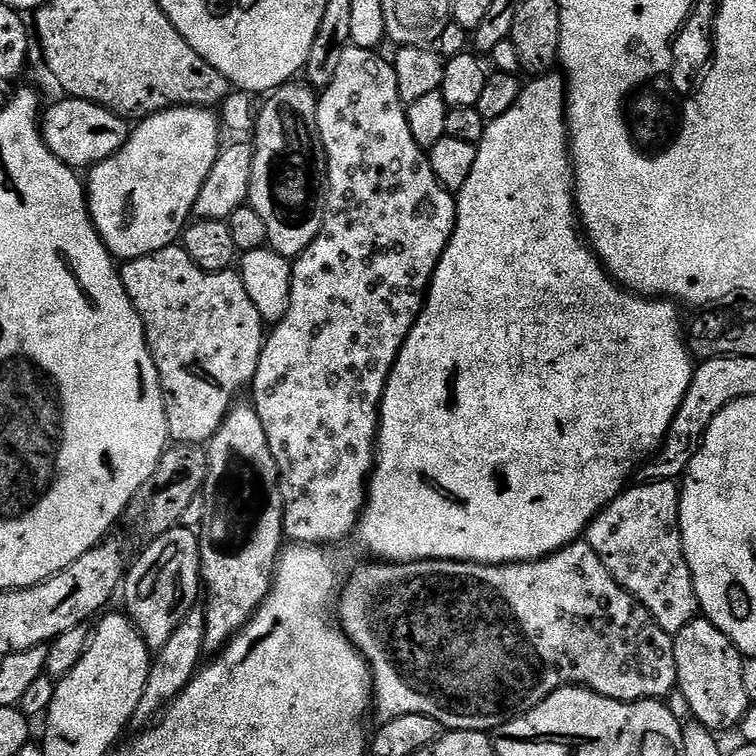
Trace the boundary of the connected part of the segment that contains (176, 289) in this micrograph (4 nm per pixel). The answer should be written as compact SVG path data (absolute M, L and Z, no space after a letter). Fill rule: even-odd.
M173 246L127 261L120 268L120 277L134 310L142 318L148 349L160 375L169 437L177 444L207 445L228 416L239 397L236 395L251 385L266 339L265 322L250 302L239 271L207 272L192 261L183 246Z

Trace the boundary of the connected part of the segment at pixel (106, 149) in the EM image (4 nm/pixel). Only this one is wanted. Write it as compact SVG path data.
M60 98L57 104L43 109L44 144L67 168L91 170L110 158L128 141L130 124L125 117L89 100Z

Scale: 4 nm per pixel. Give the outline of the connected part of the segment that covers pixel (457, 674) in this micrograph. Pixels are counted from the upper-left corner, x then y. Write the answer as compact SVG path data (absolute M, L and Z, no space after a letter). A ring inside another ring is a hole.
M573 542L561 548L553 556L543 556L541 560L534 560L531 564L475 564L474 562L462 562L461 560L413 560L411 564L397 564L395 562L372 562L376 564L364 564L352 577L347 577L346 583L338 593L338 624L344 629L344 635L351 640L352 645L364 655L364 660L368 664L368 669L372 672L372 690L374 693L374 712L380 715L381 721L393 720L402 714L426 714L426 718L434 718L445 730L478 730L479 732L491 733L497 728L501 728L506 722L514 718L524 716L534 706L538 706L547 696L554 694L560 688L569 686L583 686L589 688L591 692L602 694L611 700L617 700L623 704L629 704L635 700L664 700L671 697L676 688L676 663L674 662L674 646L676 645L673 633L662 630L654 617L631 596L623 586L602 566L602 558L594 554L594 550L586 542Z

